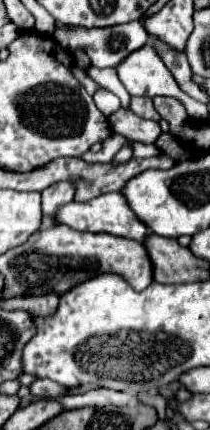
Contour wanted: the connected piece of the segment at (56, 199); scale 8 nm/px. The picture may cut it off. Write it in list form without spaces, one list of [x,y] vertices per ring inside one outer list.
[[[55,183],[53,187],[47,187],[43,193],[43,215],[53,217],[57,207],[73,201],[75,191],[73,191],[73,183]]]

